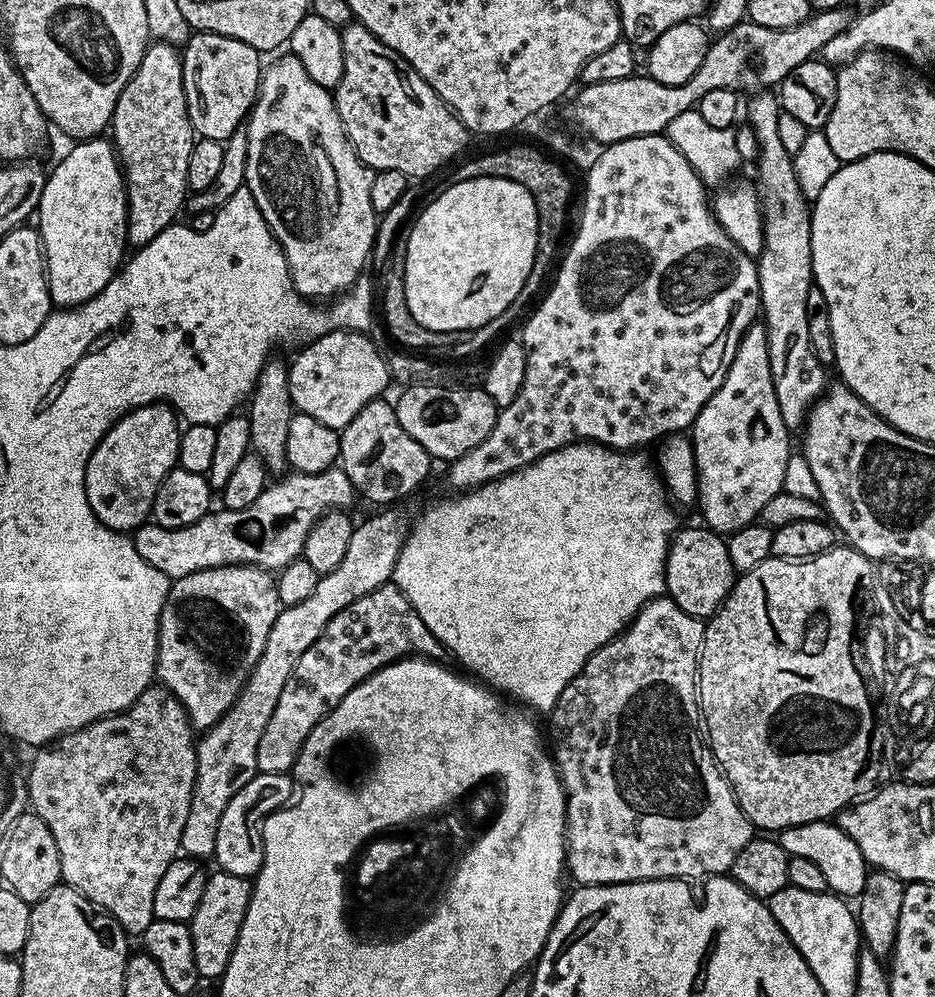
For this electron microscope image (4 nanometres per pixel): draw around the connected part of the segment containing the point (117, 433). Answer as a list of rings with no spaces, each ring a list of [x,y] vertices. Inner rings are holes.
[[[157,402],[126,413],[98,442],[86,466],[84,489],[90,510],[107,528],[132,534],[151,517],[158,486],[177,467],[181,431],[177,413],[167,403]]]

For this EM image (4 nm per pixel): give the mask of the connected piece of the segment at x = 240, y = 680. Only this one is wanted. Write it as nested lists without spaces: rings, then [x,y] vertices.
[[[227,564],[226,566],[218,566],[217,568],[198,570],[194,574],[177,576],[169,583],[168,597],[162,606],[160,625],[158,626],[155,679],[163,687],[167,688],[168,691],[172,692],[174,698],[178,698],[178,702],[186,710],[188,720],[192,724],[193,729],[207,730],[214,727],[222,716],[234,706],[234,702],[238,698],[240,691],[246,686],[247,680],[250,678],[250,674],[258,662],[258,658],[262,656],[262,646],[266,646],[266,638],[270,634],[270,626],[274,626],[274,618],[278,618],[281,607],[282,605],[278,598],[276,576],[269,569],[259,568],[253,564]]]

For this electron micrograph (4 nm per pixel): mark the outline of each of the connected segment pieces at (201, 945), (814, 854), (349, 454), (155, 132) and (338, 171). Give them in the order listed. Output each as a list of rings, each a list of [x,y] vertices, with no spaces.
[[[209,871],[202,898],[198,901],[198,910],[194,910],[192,919],[187,923],[190,938],[194,938],[194,966],[198,966],[201,981],[219,981],[226,966],[230,966],[230,958],[242,930],[242,918],[246,918],[246,910],[250,906],[252,885],[253,881],[246,876]]]
[[[831,819],[815,820],[809,824],[782,828],[778,833],[778,839],[789,854],[810,858],[810,862],[814,862],[814,866],[818,866],[818,870],[822,870],[829,892],[841,898],[860,897],[866,886],[870,865],[864,861],[862,850],[858,850],[858,842],[854,842],[854,838],[850,838],[850,834],[841,830],[839,823],[833,822]]]
[[[381,398],[371,400],[366,406],[362,406],[362,410],[358,410],[358,414],[354,418],[354,422],[350,422],[340,432],[340,458],[339,467],[344,469],[346,478],[350,478],[353,489],[357,493],[360,492],[369,500],[370,503],[376,504],[372,506],[392,506],[403,496],[408,496],[424,479],[428,476],[428,471],[434,467],[434,461],[428,452],[422,446],[418,446],[418,442],[414,442],[414,438],[410,438],[410,434],[406,434],[406,430],[402,430],[402,426],[396,417],[396,409],[391,403],[387,404],[387,399]]]
[[[149,43],[138,70],[134,70],[114,106],[110,139],[120,157],[128,191],[128,244],[138,249],[154,242],[174,223],[190,195],[186,169],[194,133],[184,93],[184,61],[177,45]]]
[[[291,54],[285,56],[277,55],[272,65],[263,69],[260,78],[260,90],[256,93],[256,102],[252,106],[251,113],[246,121],[246,131],[248,134],[248,153],[246,154],[246,187],[250,194],[254,194],[254,202],[258,202],[258,210],[262,210],[262,218],[270,226],[274,238],[282,246],[284,257],[288,263],[288,269],[292,275],[292,284],[298,290],[298,294],[305,300],[320,302],[323,296],[335,298],[348,291],[355,284],[357,278],[362,275],[360,268],[365,263],[369,263],[372,254],[372,245],[376,242],[376,229],[378,227],[378,217],[374,206],[370,206],[370,182],[374,175],[373,169],[367,168],[358,158],[358,154],[352,149],[352,143],[348,141],[346,130],[342,126],[342,118],[338,118],[338,110],[333,93],[327,88],[318,86],[310,74],[302,67],[302,62]]]

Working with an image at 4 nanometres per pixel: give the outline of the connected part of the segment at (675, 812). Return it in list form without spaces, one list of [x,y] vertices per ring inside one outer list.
[[[667,595],[656,597],[649,600],[639,614],[632,619],[631,624],[606,646],[602,646],[590,659],[586,662],[586,666],[582,666],[582,670],[572,681],[566,686],[566,690],[562,690],[562,694],[558,698],[558,702],[553,706],[550,719],[552,719],[552,740],[550,736],[550,748],[554,753],[556,762],[556,770],[560,773],[560,780],[564,783],[564,799],[568,801],[568,818],[566,821],[566,868],[577,881],[580,886],[589,884],[629,884],[635,880],[678,880],[681,878],[693,878],[692,876],[718,876],[727,873],[732,867],[734,858],[738,858],[738,854],[745,846],[754,839],[754,829],[752,824],[746,818],[746,814],[740,808],[740,803],[736,801],[736,796],[732,793],[732,786],[728,783],[719,764],[716,763],[715,756],[711,751],[706,750],[705,741],[702,739],[702,717],[700,715],[700,697],[698,695],[698,673],[700,670],[700,647],[704,641],[705,621],[698,616],[686,614],[686,610],[682,610],[682,606],[678,606],[673,600],[668,599]]]

